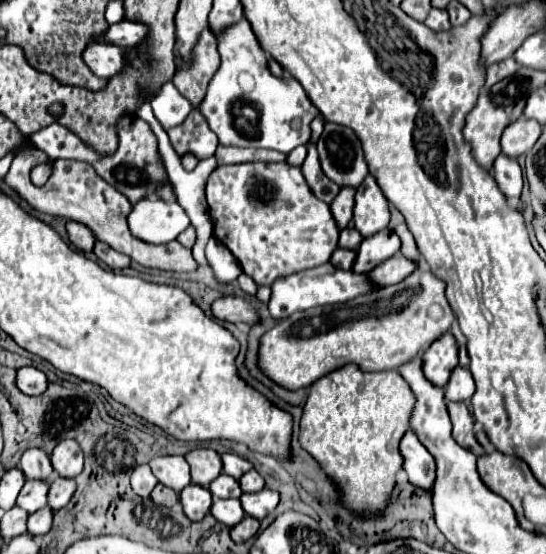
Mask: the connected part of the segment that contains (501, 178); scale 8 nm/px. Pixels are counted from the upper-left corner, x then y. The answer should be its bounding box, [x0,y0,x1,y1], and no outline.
[493,153,523,199]

